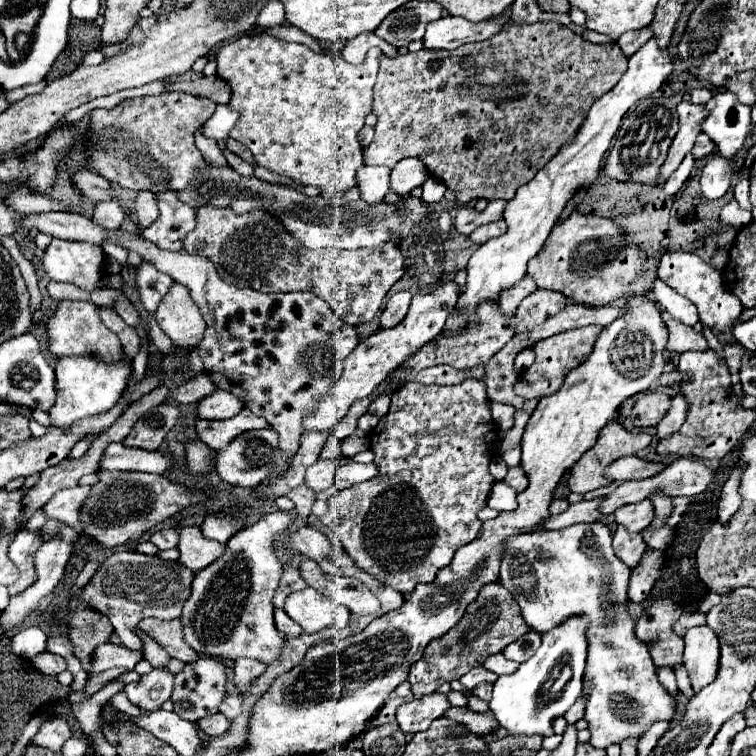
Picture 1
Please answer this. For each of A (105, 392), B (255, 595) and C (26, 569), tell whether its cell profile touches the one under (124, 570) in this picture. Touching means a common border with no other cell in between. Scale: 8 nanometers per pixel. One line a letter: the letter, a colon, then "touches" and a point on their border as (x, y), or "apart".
A: apart
B: touches (189, 596)
C: apart

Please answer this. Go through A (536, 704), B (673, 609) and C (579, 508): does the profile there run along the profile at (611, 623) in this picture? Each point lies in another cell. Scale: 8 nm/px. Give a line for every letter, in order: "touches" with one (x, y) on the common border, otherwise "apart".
A: touches (586, 644)
B: touches (646, 644)
C: touches (571, 524)

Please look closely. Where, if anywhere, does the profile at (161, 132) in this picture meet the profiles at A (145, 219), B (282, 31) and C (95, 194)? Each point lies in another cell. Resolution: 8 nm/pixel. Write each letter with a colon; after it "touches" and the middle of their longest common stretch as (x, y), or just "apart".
A: touches (148, 190)
B: apart
C: touches (100, 175)

